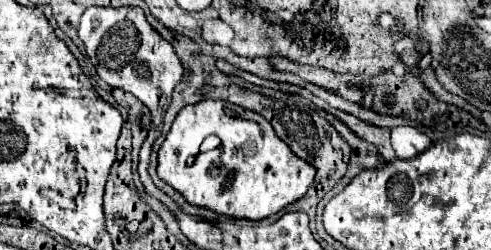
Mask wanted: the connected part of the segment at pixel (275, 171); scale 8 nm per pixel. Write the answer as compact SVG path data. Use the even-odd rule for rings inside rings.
M202 100L194 106L184 106L178 116L174 118L174 124L164 140L164 144L160 146L158 152L158 176L174 186L190 204L196 206L206 206L208 210L214 210L218 214L226 214L232 218L246 218L246 220L262 220L268 218L276 212L280 212L282 208L286 208L288 204L300 200L308 188L314 182L314 174L316 168L310 166L306 160L300 160L274 132L274 128L270 126L270 122L266 118L262 118L258 112L246 110L242 106L230 104L230 102L222 102L222 100ZM206 136L218 136L220 138L220 146L216 150L216 154L208 152L208 154L200 154L200 144ZM188 158L194 158L194 164L188 166Z

